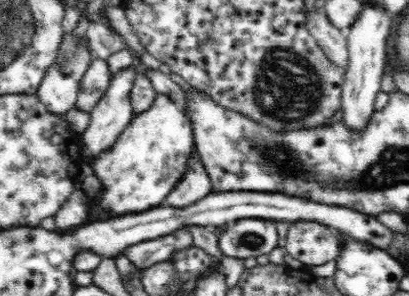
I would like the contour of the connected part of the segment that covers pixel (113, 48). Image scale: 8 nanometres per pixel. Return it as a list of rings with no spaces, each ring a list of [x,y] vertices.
[[[91,21],[86,25],[88,29],[85,34],[93,56],[107,60],[111,54],[115,54],[123,48],[128,48],[123,37],[117,34],[109,24]]]

